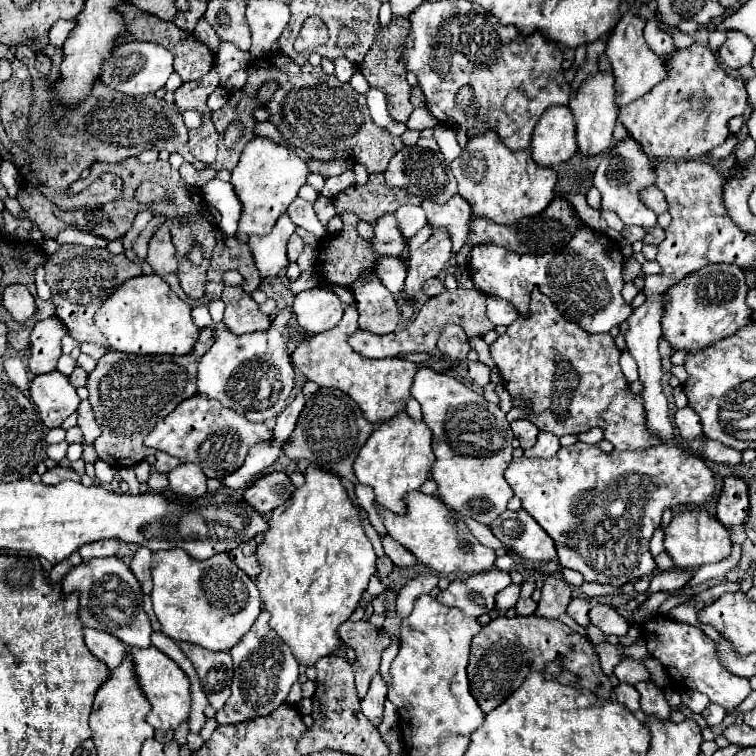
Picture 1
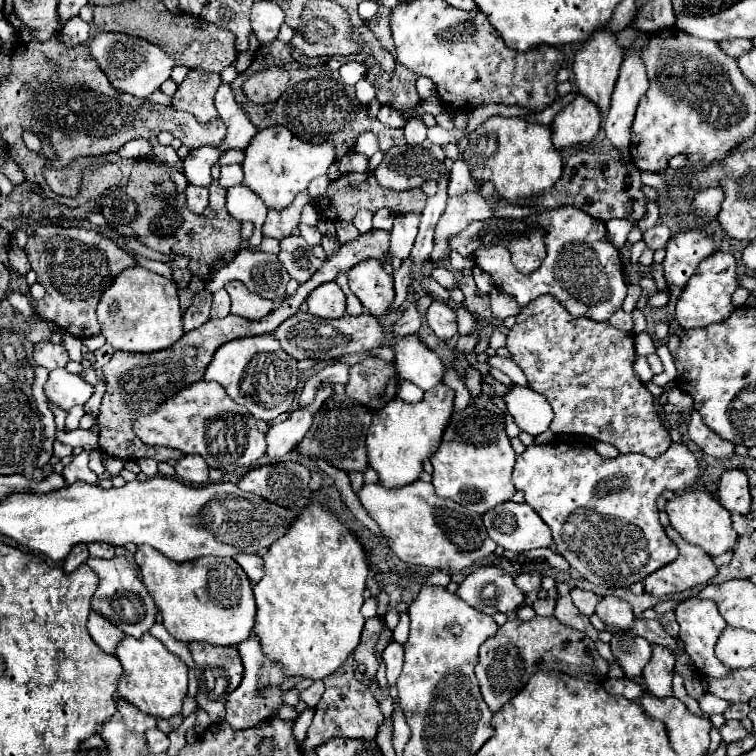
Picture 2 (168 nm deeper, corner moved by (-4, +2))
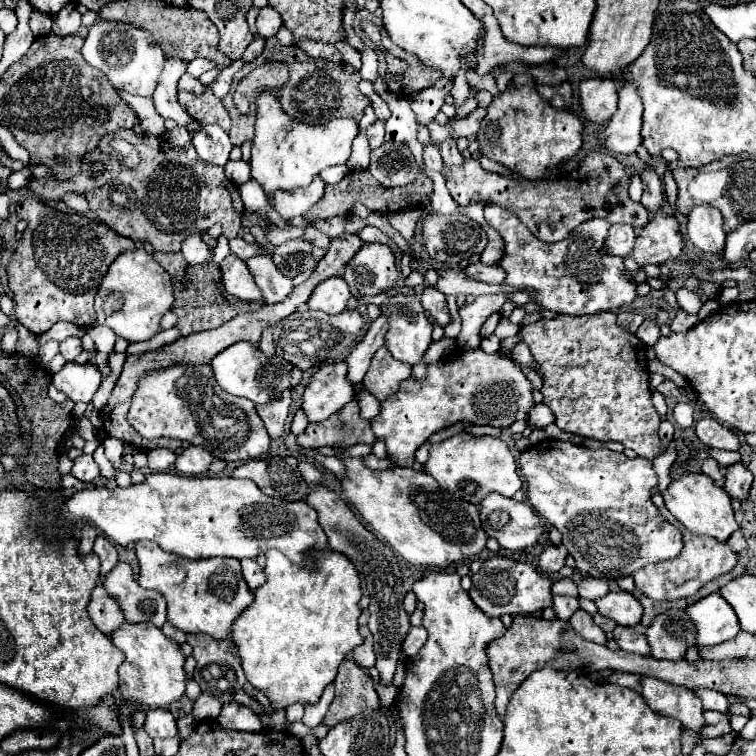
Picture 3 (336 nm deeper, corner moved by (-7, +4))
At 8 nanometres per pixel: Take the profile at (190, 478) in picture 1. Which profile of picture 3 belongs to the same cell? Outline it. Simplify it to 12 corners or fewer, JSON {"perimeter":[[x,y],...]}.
{"perimeter":[[191,445],[177,455],[175,467],[181,475],[209,471],[213,457]]}

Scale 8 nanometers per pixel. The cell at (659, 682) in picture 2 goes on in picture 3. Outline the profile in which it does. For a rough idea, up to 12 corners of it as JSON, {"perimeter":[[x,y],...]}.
{"perimeter":[[685,609],[657,615],[645,637],[655,659],[677,661],[697,647]]}

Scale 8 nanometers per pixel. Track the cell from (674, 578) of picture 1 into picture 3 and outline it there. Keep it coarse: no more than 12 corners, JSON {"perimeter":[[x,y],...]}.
{"perimeter":[[683,533],[683,551],[633,573],[655,601],[695,595],[729,573],[737,553],[713,537]]}

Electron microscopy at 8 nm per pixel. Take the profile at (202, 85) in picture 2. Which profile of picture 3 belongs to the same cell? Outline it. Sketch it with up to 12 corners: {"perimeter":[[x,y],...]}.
{"perimeter":[[209,87],[203,95],[179,91],[179,103],[203,125],[229,131],[231,119]]}

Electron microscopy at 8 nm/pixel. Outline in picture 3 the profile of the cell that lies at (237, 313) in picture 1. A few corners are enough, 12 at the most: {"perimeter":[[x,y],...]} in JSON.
{"perimeter":[[235,253],[221,261],[225,291],[261,297],[245,261]]}

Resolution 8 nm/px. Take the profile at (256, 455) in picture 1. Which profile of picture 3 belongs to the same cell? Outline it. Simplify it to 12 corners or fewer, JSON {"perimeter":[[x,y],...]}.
{"perimeter":[[345,361],[319,367],[303,393],[309,423],[349,401]]}

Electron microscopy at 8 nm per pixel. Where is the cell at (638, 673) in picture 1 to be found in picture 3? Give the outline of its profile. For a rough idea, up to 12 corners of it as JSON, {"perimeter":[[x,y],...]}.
{"perimeter":[[615,627],[623,651],[649,655],[643,627]]}

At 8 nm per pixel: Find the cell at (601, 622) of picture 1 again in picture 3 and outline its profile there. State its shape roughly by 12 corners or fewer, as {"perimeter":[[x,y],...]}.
{"perimeter":[[627,591],[595,601],[601,615],[633,627],[643,607]]}

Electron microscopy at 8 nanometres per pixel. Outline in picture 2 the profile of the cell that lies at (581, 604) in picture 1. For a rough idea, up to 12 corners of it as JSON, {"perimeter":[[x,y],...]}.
{"perimeter":[[572,589],[572,601],[582,615],[592,617],[600,601],[594,593]]}

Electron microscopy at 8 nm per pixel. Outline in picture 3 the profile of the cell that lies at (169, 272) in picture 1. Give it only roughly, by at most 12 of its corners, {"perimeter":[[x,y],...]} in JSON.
{"perimeter":[[123,129],[141,165],[85,193],[101,223],[155,251],[245,209],[193,143]]}

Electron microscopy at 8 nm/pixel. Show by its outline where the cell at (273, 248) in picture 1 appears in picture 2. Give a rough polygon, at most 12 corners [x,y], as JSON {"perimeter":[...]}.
{"perimeter":[[308,193],[296,195],[284,211],[268,211],[262,235],[284,239],[300,225]]}

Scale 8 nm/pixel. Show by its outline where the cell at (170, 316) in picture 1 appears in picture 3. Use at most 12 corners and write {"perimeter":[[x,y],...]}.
{"perimeter":[[143,247],[109,265],[97,323],[147,341],[173,305],[169,273]]}

